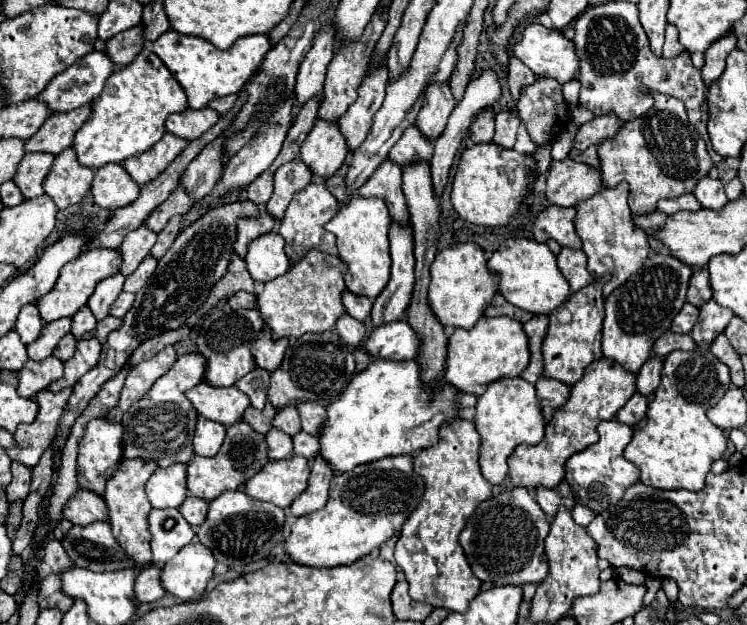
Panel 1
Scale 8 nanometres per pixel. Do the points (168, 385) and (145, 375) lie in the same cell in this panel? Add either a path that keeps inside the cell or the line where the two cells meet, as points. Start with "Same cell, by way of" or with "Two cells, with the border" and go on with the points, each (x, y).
Two cells, with the border (121, 422), (123, 414), (128, 412), (136, 401), (142, 399), (160, 377), (168, 373), (179, 357)

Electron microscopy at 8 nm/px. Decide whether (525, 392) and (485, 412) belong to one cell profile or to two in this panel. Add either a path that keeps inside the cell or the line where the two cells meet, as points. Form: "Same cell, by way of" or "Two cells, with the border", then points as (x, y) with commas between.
Same cell, by way of (497, 419), (483, 415)

